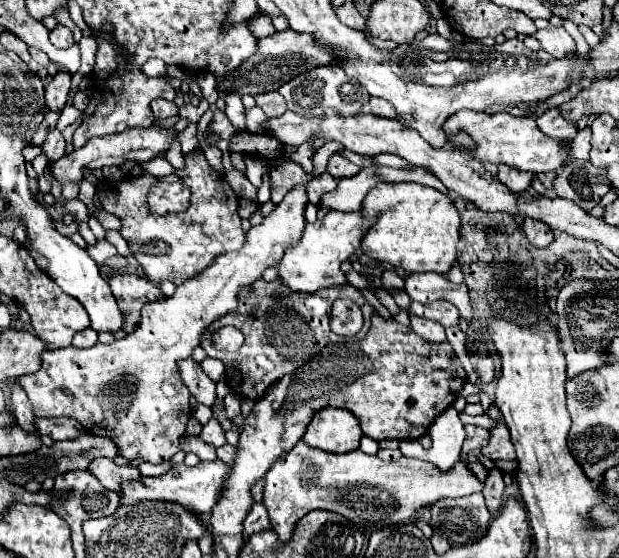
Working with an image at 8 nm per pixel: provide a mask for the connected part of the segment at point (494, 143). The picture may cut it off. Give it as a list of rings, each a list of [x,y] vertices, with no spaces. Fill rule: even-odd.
[[[461,110],[443,124],[443,132],[447,132],[447,136],[453,136],[457,132],[467,132],[471,140],[475,140],[475,148],[471,156],[475,160],[489,162],[495,166],[505,164],[515,170],[529,170],[539,174],[539,172],[559,170],[569,158],[569,146],[563,150],[561,140],[543,136],[543,132],[539,132],[533,118],[517,118],[517,116],[511,116],[509,112],[485,114],[475,110]]]

